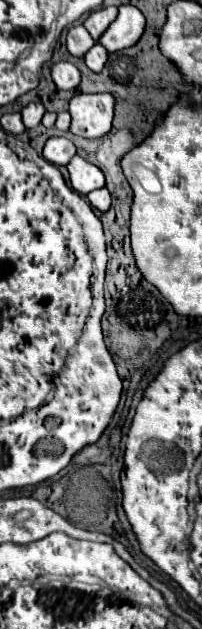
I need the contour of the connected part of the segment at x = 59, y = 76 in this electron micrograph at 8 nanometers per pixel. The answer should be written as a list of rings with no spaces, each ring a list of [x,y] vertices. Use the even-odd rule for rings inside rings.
[[[60,61],[52,67],[52,79],[58,89],[76,89],[80,85],[80,71],[72,63]]]

